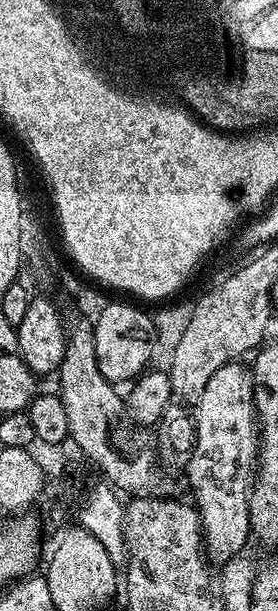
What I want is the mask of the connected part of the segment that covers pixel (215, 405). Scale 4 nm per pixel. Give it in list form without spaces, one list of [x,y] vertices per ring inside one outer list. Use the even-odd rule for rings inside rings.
[[[231,363],[220,367],[204,387],[198,404],[192,410],[192,445],[190,462],[186,465],[186,477],[190,480],[190,489],[194,492],[192,504],[202,521],[204,534],[204,552],[215,566],[221,567],[226,561],[243,552],[246,540],[251,540],[248,499],[250,486],[256,472],[258,460],[258,418],[254,416],[254,378],[251,370],[242,363]]]

